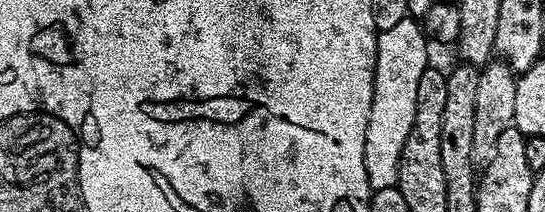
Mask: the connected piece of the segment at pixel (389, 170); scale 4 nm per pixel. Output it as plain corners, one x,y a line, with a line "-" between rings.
408,17
397,21
397,25
378,32
378,37
373,105
369,125
365,129
365,173
372,192
389,189
399,182
401,153
405,149
405,141
409,141
409,129
413,129
413,117
417,113
417,85
421,81
421,73
425,73
429,65
429,59
427,59
429,40
416,20

